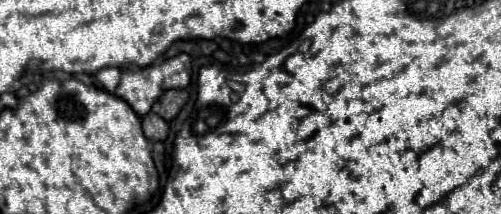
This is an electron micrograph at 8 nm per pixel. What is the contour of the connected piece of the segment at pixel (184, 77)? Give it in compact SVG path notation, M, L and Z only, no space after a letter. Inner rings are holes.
M179 54L161 64L147 68L125 70L123 78L115 90L115 96L123 98L137 116L147 116L155 100L165 90L181 90L191 80L191 58Z

